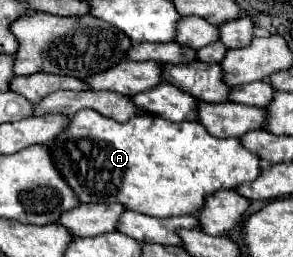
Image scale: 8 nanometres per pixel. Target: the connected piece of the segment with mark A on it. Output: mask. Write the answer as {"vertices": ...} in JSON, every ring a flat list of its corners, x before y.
{"vertices":[[82,109,70,117,68,127,48,143,54,167,66,179,80,203,120,203,126,211,150,217,176,217,194,215,204,203,204,197,220,191,234,189,240,183,250,183,260,173,260,159,250,153,238,139,212,137,200,123,182,121,172,123,156,115,134,115,126,123,106,119,96,111]]}

